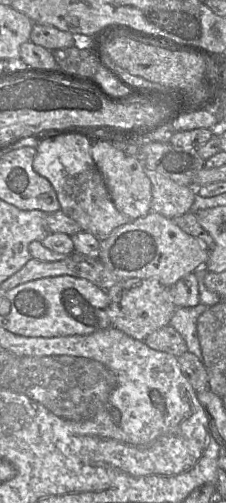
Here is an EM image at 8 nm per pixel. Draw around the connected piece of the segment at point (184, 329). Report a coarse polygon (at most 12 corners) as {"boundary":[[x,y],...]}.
{"boundary":[[202,303],[176,308],[169,325],[202,361],[198,317],[210,308]]}

